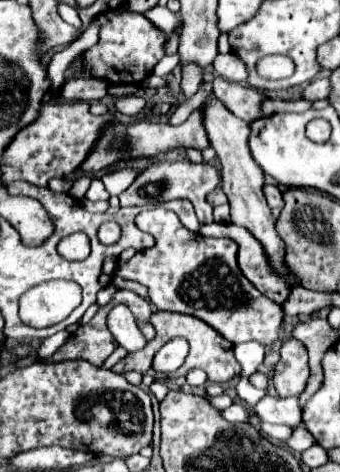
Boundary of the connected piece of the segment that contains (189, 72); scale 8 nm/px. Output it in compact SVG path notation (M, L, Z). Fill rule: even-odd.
M189 63L182 67L181 89L186 100L190 99L198 91L202 80L203 71L198 65Z

